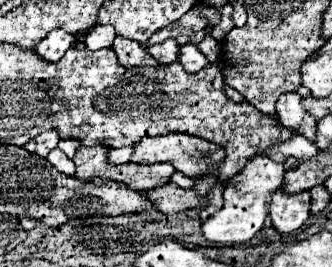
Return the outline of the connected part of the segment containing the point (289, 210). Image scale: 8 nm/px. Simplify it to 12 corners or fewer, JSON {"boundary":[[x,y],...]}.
{"boundary":[[277,190],[269,218],[277,232],[295,232],[309,218],[309,192]]}

